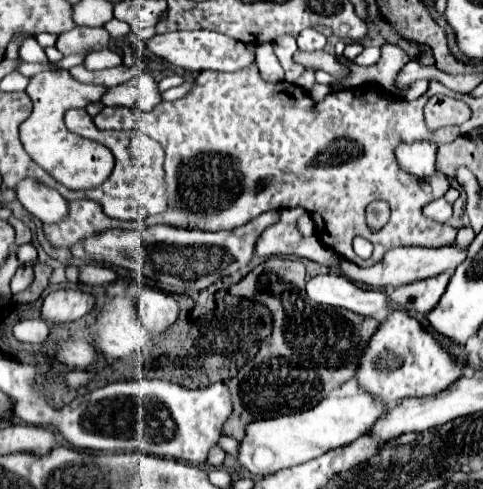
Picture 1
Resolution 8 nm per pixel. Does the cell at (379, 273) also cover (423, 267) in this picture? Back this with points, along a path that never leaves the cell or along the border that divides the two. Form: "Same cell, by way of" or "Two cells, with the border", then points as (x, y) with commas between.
Same cell, by way of (379, 282), (420, 264)

